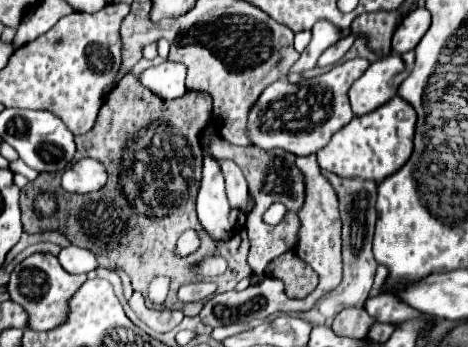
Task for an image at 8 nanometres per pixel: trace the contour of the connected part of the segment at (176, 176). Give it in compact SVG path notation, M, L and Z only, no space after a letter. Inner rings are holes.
M128 73L108 95L102 111L98 111L98 123L94 123L92 131L76 137L76 159L94 157L96 161L104 163L108 183L94 193L70 195L60 187L60 173L40 173L20 193L24 231L46 231L46 219L38 219L34 215L32 203L38 191L50 191L60 203L60 209L50 217L50 221L54 223L54 229L64 233L72 245L90 249L96 255L98 265L104 269L122 267L130 275L134 291L140 291L144 297L154 277L168 275L172 279L170 295L160 307L180 309L186 311L186 315L198 315L200 309L190 309L196 303L186 305L176 297L178 287L198 281L198 275L194 273L194 265L198 261L208 255L220 255L228 261L226 273L214 279L218 293L234 289L238 281L252 275L252 269L246 263L246 229L238 229L230 241L216 243L204 233L196 217L196 193L202 173L200 133L210 119L210 95L188 91L180 99L160 101L134 75ZM186 229L194 229L198 233L200 247L188 257L176 257L172 253L176 239Z

